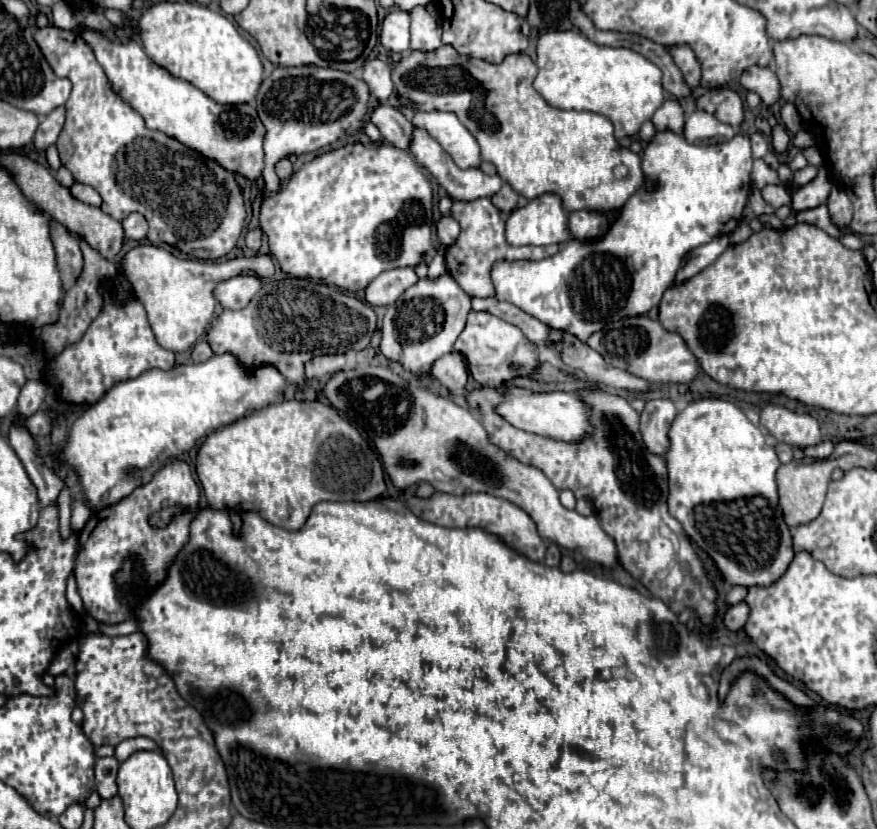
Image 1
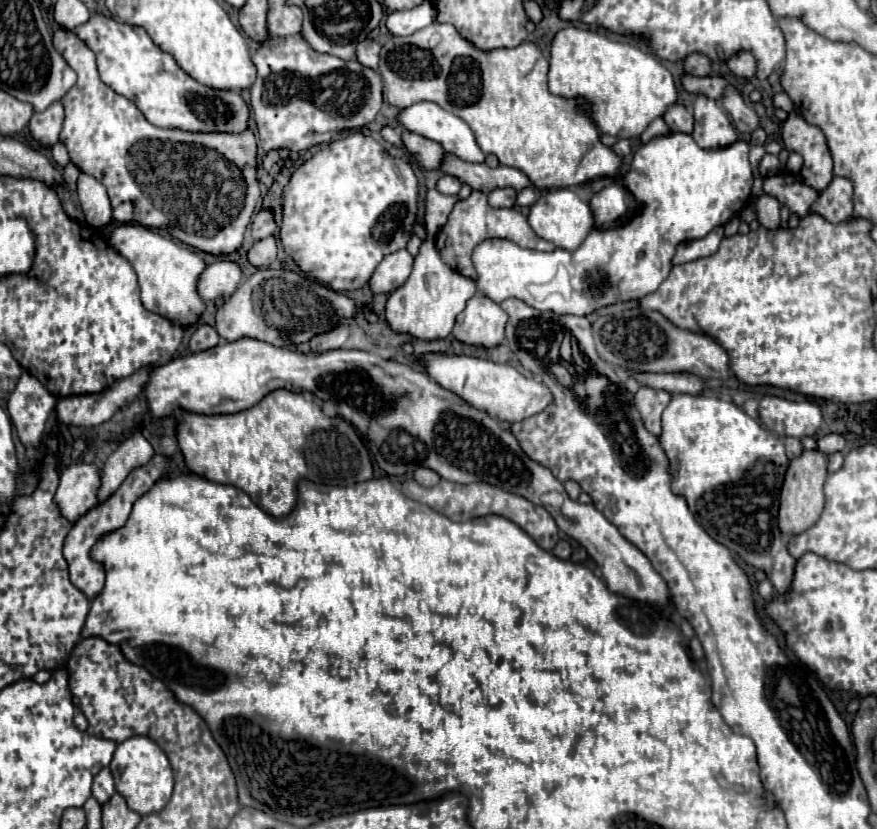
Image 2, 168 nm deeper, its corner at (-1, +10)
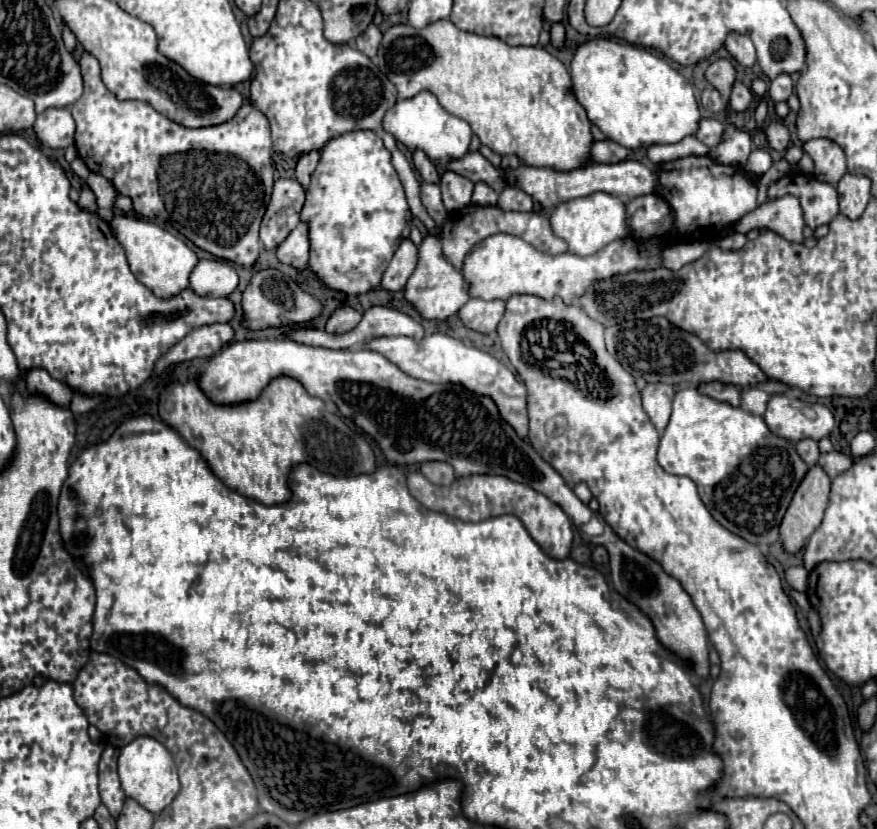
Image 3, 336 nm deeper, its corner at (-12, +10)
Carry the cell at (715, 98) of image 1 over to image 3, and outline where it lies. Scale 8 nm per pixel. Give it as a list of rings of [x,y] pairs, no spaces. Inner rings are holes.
[[[770,121],[768,127],[764,127],[762,131],[768,135],[768,143],[770,143],[772,149],[776,149],[776,151],[784,151],[786,149],[786,145],[790,141],[790,133],[782,123]]]

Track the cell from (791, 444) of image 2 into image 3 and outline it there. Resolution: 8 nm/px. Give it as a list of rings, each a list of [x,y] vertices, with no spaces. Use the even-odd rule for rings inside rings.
[[[802,439],[796,443],[796,451],[800,453],[802,461],[812,467],[818,463],[818,457],[820,457],[820,451],[818,451],[818,443],[814,439]]]

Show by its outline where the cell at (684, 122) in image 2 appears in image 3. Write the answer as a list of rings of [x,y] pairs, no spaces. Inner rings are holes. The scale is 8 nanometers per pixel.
[[[700,119],[700,129],[696,129],[694,137],[708,147],[714,147],[720,141],[724,125],[718,119]]]

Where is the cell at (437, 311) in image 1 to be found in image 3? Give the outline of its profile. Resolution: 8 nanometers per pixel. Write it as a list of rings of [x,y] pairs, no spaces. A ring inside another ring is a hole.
[[[432,235],[424,237],[424,241],[418,249],[418,267],[404,287],[404,297],[428,321],[432,321],[432,319],[434,321],[446,321],[446,319],[454,317],[462,309],[462,305],[472,297],[468,281],[462,277],[460,271],[456,271],[444,259],[438,237],[432,237]]]

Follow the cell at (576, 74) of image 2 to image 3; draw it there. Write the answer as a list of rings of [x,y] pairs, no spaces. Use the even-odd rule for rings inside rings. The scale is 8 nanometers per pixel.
[[[604,37],[588,39],[586,43],[578,45],[572,57],[570,77],[572,77],[570,93],[586,109],[588,119],[608,139],[620,143],[622,147],[638,149],[638,147],[650,147],[654,143],[678,143],[682,137],[692,135],[698,129],[700,111],[690,81],[684,75],[680,75],[676,68],[666,63],[663,56],[644,47]]]

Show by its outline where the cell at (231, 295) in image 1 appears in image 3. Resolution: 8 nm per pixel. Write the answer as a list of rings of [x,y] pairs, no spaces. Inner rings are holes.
[[[202,259],[190,275],[190,289],[202,297],[228,297],[236,287],[238,273],[228,261]]]

